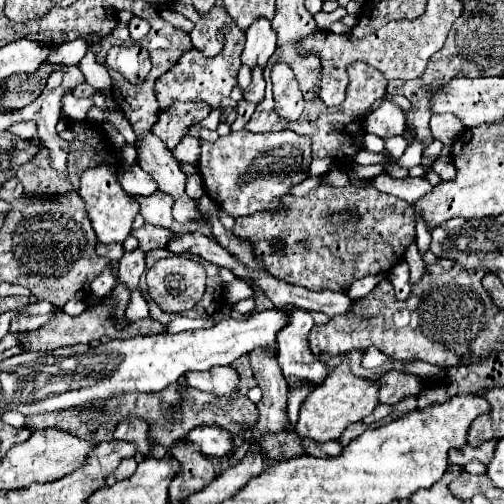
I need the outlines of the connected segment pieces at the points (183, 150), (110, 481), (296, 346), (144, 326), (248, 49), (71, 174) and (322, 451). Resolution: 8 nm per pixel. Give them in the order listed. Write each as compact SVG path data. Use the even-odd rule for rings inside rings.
M185 137L171 152L177 162L195 164L200 157L200 139Z
M124 459L124 461L118 465L116 473L112 473L112 477L106 479L106 485L114 485L114 483L118 483L118 481L128 479L128 477L136 471L136 465L138 465L136 459Z
M284 307L284 309L288 311L286 313L288 321L276 335L280 369L282 369L288 385L300 385L300 381L312 381L312 383L320 385L324 381L324 377L330 373L330 369L316 355L312 355L312 351L308 347L308 333L314 327L312 315L308 311L300 311L300 309L294 309L294 307Z
M116 285L114 287L114 297L118 299L118 307L116 309L108 307L108 305L98 305L98 307L86 309L78 317L70 317L66 313L60 313L56 319L52 319L44 327L40 327L36 331L30 331L26 335L26 339L22 341L24 351L54 351L54 349L64 347L64 345L92 343L92 341L98 341L102 335L108 335L110 339L128 339L128 337L134 337L134 335L154 335L154 333L162 333L164 331L164 325L160 325L154 319L144 319L144 321L130 323L124 317L124 307L126 307L126 303L130 299L130 293L128 293L128 289L124 285Z
M268 19L254 21L246 31L242 65L248 65L250 69L256 69L256 67L264 69L274 49L276 49L276 33L272 33L270 21Z
M72 147L68 157L68 175L60 177L48 165L48 151L40 149L38 157L32 163L26 163L18 169L16 177L22 181L24 191L27 193L66 193L78 189L78 149Z
M326 441L322 443L322 447L316 447L316 445L306 445L306 453L308 455L316 455L316 457L338 457L342 453L344 445L340 441Z

